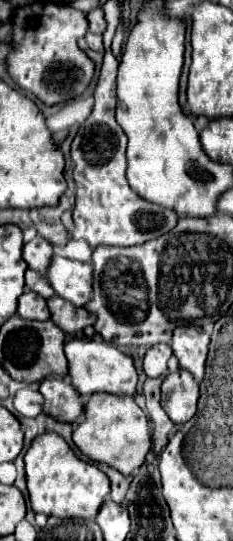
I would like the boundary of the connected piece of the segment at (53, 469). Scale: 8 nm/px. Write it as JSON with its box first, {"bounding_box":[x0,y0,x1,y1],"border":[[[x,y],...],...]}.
{"bounding_box":[24,434,110,518],"border":[[[42,434],[34,438],[24,456],[26,486],[30,494],[30,506],[34,512],[56,518],[94,518],[104,498],[110,494],[108,476],[94,464],[88,464],[72,452],[72,448],[58,434]]]}

